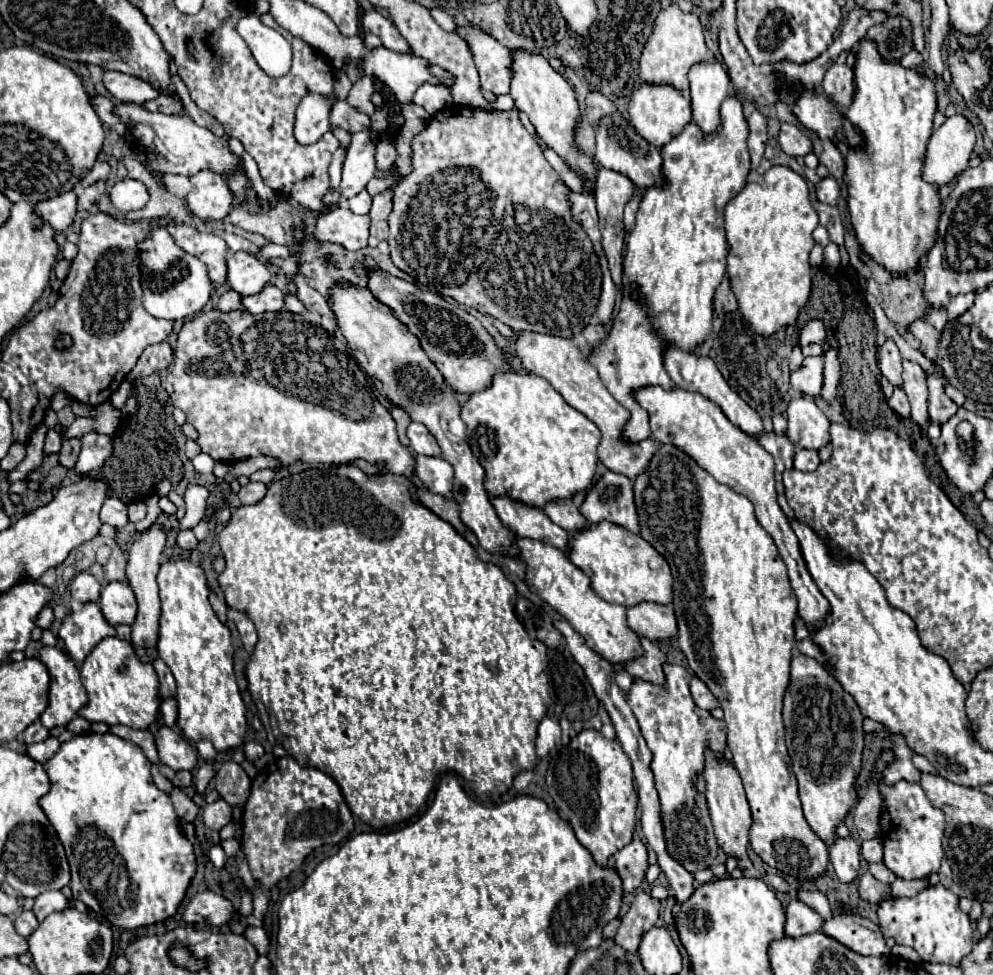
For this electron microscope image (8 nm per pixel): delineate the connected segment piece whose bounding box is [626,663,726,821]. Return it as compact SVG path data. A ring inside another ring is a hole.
M664 663L662 669L664 669L666 685L654 685L644 679L634 679L632 687L626 693L626 701L634 711L640 731L652 751L650 769L654 773L654 783L660 797L662 821L666 819L666 815L670 815L670 811L678 811L678 817L672 817L678 821L682 817L680 815L682 791L686 791L686 787L692 785L692 791L698 789L700 795L706 793L706 781L704 781L706 751L710 749L716 759L724 759L726 725L724 721L714 719L708 711L696 707L688 689L692 675L686 671L686 667Z

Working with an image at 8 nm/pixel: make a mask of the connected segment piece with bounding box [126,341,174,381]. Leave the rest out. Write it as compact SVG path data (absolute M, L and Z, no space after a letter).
M164 341L164 343L156 343L156 345L150 345L144 349L144 353L140 355L136 367L128 373L128 381L136 381L140 377L146 377L154 371L162 371L162 369L168 369L170 363L174 359L174 351L172 347Z

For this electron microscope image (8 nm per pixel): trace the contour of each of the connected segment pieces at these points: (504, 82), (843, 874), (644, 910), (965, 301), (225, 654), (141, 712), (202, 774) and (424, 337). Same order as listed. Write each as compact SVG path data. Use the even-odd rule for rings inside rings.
M458 27L456 33L464 37L474 53L474 63L480 73L480 85L486 91L504 95L512 81L512 51L500 45L494 37L474 27Z
M836 837L834 843L828 847L830 859L834 865L834 871L840 881L850 883L858 877L858 867L860 867L860 845L858 841L850 837Z
M638 889L634 895L634 901L630 903L628 911L620 919L620 929L614 937L614 941L628 953L636 953L642 941L642 935L646 933L648 925L646 919L654 919L654 925L660 915L660 901L654 899L648 891Z
M966 293L966 295L956 295L950 299L946 311L948 311L948 321L958 319L962 313L966 313L970 307L974 305L974 293Z
M174 557L160 565L158 587L162 601L158 657L170 667L178 693L177 725L190 741L208 739L216 751L234 749L246 735L246 707L232 669L230 629L222 625L208 601L208 579L200 563Z
M106 637L84 659L80 673L88 693L88 703L78 711L78 715L88 719L90 723L148 729L158 719L158 677L150 663L138 661L128 641Z
M204 762L199 766L195 775L195 786L197 793L203 795L206 791L206 788L213 778L215 772L210 762Z
M382 269L366 271L366 289L386 307L392 309L394 317L414 333L426 351L426 355L434 361L438 371L444 375L446 383L464 395L472 395L480 389L488 387L492 381L492 373L508 371L510 367L504 361L502 351L494 343L494 339L486 333L480 321L468 311L444 301L436 291L422 289L410 281L398 279Z

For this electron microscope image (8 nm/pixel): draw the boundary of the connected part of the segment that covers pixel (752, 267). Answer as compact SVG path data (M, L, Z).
M784 165L770 167L760 181L748 183L734 199L728 201L724 209L726 221L726 241L728 241L728 277L738 299L738 307L744 319L762 335L772 335L778 327L792 325L798 311L810 297L810 251L815 245L812 231L818 225L818 215L810 203L810 191L806 179Z

